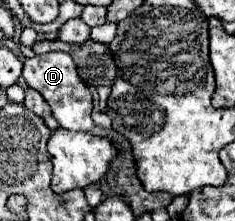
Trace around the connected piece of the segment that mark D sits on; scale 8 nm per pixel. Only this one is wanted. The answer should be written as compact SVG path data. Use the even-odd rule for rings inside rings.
M49 52L49 54L41 54L41 56L31 56L31 58L25 58L23 62L23 80L29 88L37 90L45 102L51 106L53 110L53 116L57 118L59 126L61 128L67 128L67 130L81 130L81 132L88 132L97 136L107 136L107 138L113 138L115 142L119 142L125 152L119 154L113 162L111 162L111 170L121 170L121 168L127 168L127 166L133 166L133 154L131 154L131 146L129 142L117 134L115 130L101 130L99 126L93 124L91 120L91 112L93 110L93 98L91 88L85 84L85 80L79 76L77 72L77 66L73 62L73 58L65 52Z

